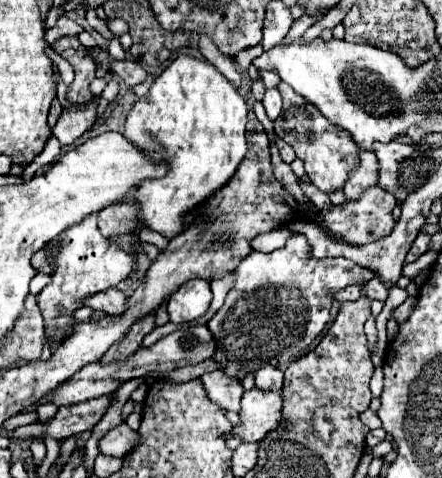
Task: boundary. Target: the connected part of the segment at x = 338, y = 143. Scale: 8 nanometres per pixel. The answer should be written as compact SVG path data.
M279 83L277 89L283 97L283 111L279 121L275 123L275 133L295 149L299 159L303 159L305 171L315 187L325 193L333 189L343 189L343 183L347 181L347 175L351 171L351 163L355 163L357 143L347 131L329 123L315 105L307 103L287 83Z

